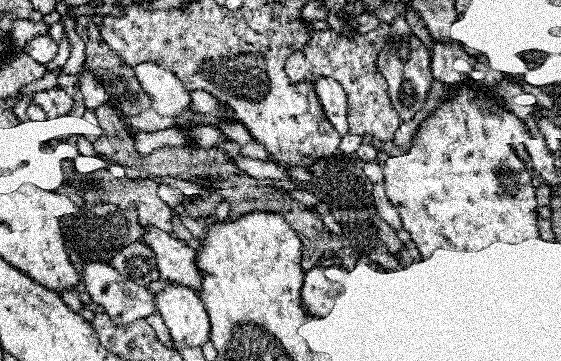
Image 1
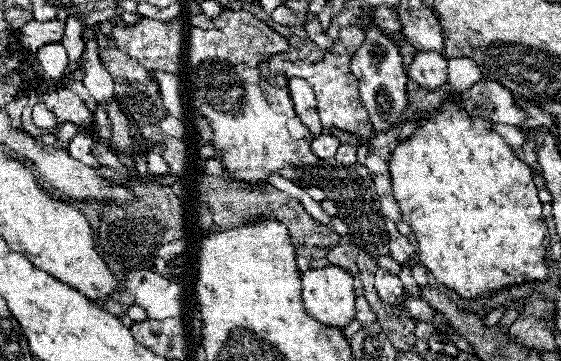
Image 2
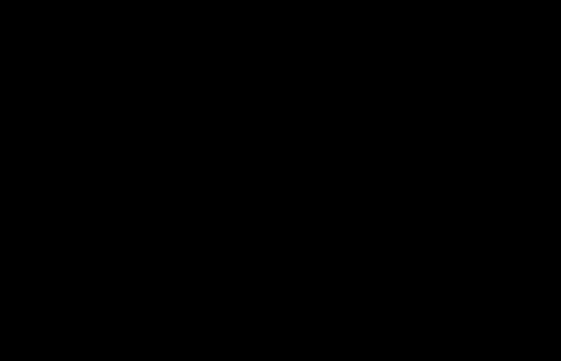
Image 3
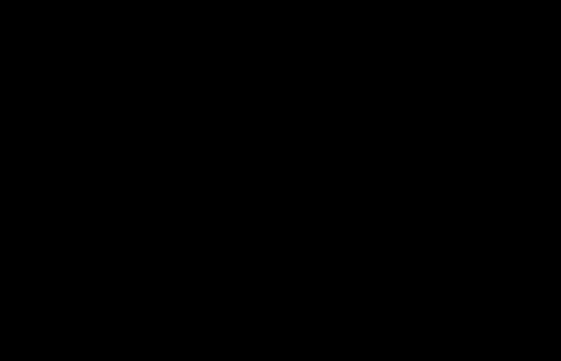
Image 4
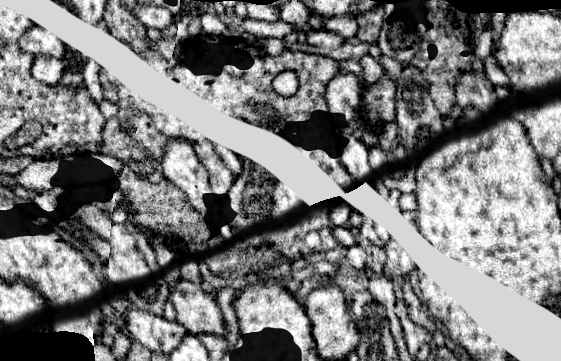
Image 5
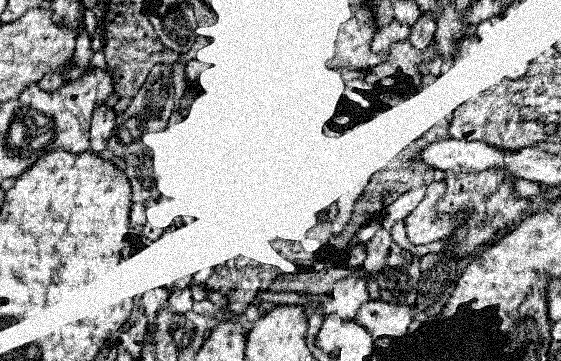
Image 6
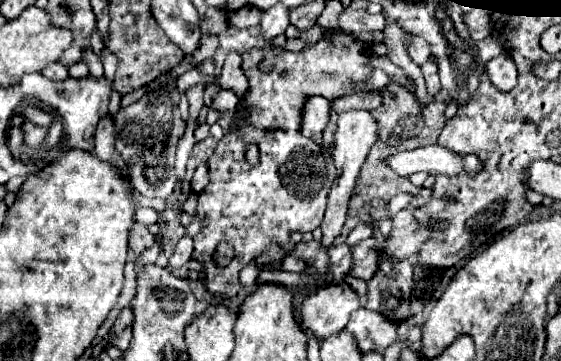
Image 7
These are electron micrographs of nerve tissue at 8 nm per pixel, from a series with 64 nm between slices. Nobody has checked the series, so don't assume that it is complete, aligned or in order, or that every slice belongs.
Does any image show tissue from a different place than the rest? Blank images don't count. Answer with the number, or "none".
none

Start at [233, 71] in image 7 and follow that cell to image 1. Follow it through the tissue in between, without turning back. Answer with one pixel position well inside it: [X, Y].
[333, 101]

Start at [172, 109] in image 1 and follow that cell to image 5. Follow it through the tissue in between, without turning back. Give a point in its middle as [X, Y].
[180, 165]

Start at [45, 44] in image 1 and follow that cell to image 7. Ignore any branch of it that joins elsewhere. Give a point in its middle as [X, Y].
[503, 74]

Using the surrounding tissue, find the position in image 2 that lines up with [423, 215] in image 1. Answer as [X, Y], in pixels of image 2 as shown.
[425, 213]

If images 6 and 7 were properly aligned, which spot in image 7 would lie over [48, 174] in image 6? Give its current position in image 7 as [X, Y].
[54, 171]

